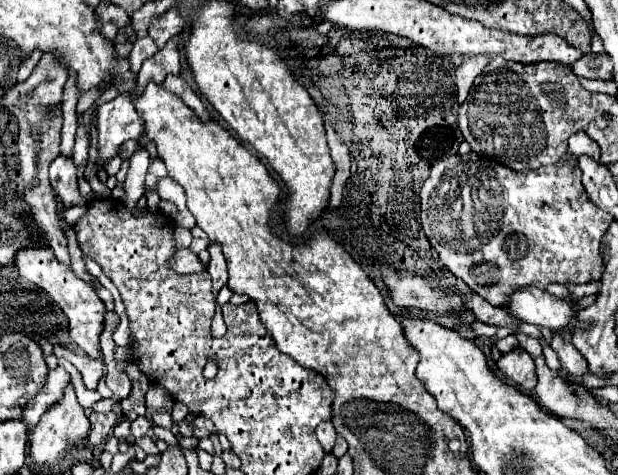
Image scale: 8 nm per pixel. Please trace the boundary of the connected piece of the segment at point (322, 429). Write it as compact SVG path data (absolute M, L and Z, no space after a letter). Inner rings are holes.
M322 422L322 424L316 428L316 436L318 436L324 452L330 454L332 448L334 448L334 442L336 442L336 430L334 430L334 426L332 426L330 422Z

